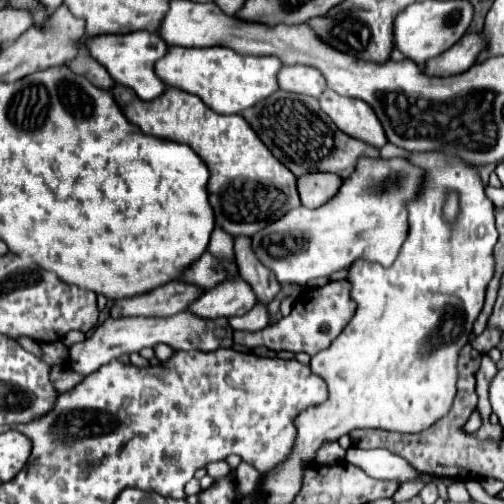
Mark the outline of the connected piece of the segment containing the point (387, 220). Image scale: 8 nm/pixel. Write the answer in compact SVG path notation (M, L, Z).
M360 156L360 160L356 162L356 170L352 172L352 176L348 176L342 186L338 188L338 192L320 208L294 208L292 212L288 212L286 216L282 216L280 220L272 222L268 228L260 230L256 236L252 236L252 248L258 256L258 260L272 268L276 278L280 280L280 284L307 284L308 281L327 277L338 270L350 268L356 260L370 260L370 262L378 262L382 266L390 266L406 236L408 236L408 210L406 204L408 200L414 200L418 196L418 192L422 190L424 184L424 170L414 166L410 160L406 158L368 158L368 156Z

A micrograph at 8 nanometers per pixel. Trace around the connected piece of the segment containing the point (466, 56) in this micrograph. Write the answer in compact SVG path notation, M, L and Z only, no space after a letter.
M464 34L460 42L448 48L448 52L442 52L440 56L434 56L432 60L428 60L422 72L434 78L466 72L470 66L476 64L476 58L482 50L484 50L484 40L480 34Z

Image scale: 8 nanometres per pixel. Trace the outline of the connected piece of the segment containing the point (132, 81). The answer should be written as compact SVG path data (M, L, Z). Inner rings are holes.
M130 32L124 36L90 36L86 38L88 54L96 58L112 76L114 82L132 88L140 100L154 100L164 92L164 82L154 74L154 64L168 52L168 44L158 34L150 32Z

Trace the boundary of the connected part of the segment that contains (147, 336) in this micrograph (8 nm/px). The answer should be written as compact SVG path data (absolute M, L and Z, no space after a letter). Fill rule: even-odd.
M188 310L178 312L168 318L144 318L144 316L132 316L132 318L108 318L100 326L96 326L94 334L86 338L80 344L74 344L70 348L70 366L82 376L88 376L96 372L102 364L108 364L110 360L116 360L122 354L140 352L142 348L152 348L158 342L164 342L172 346L174 350L216 350L224 346L232 346L232 328L228 324L228 318L216 318L216 320L204 320Z

